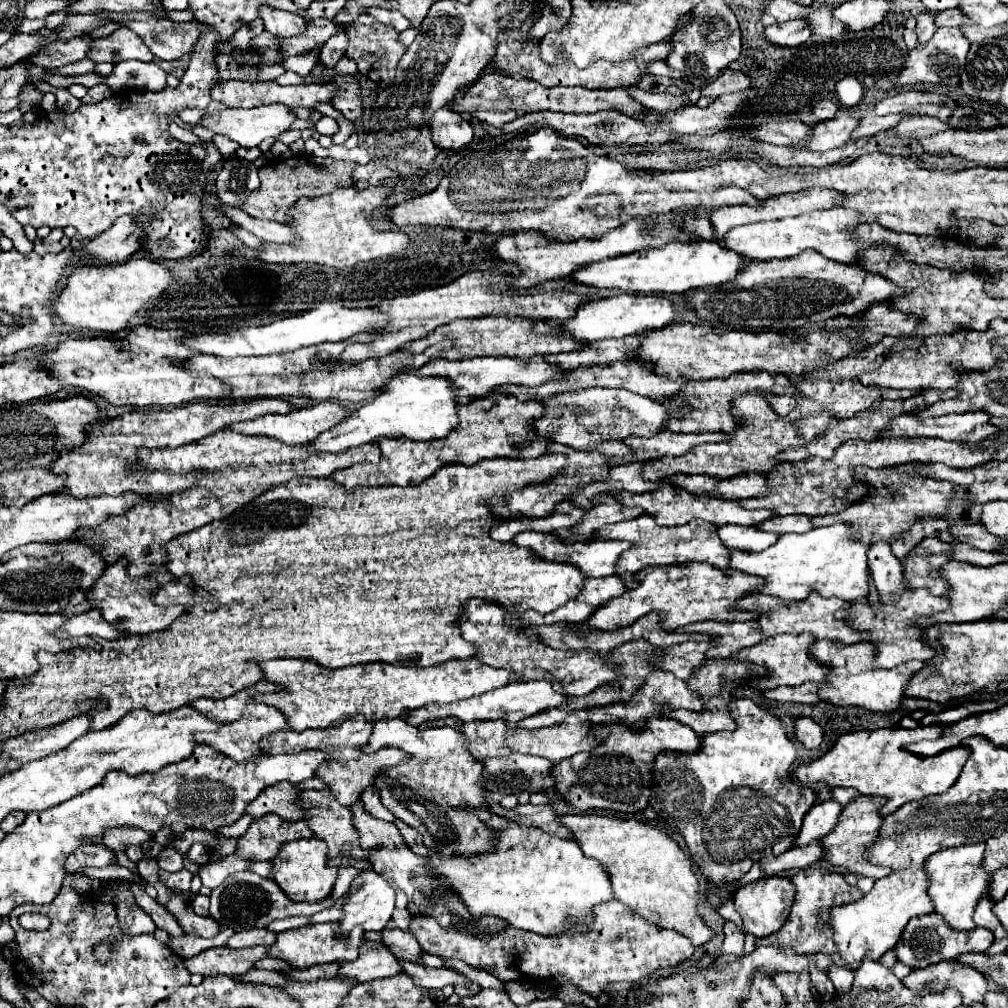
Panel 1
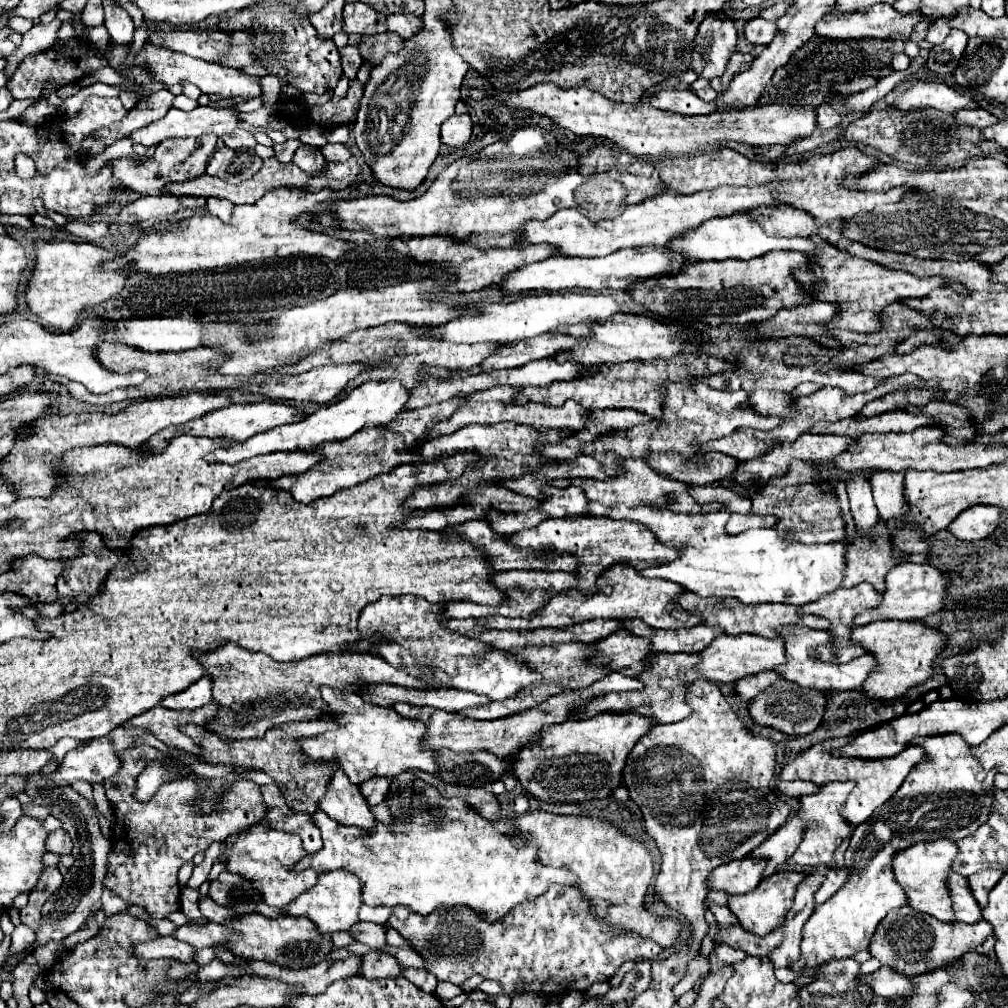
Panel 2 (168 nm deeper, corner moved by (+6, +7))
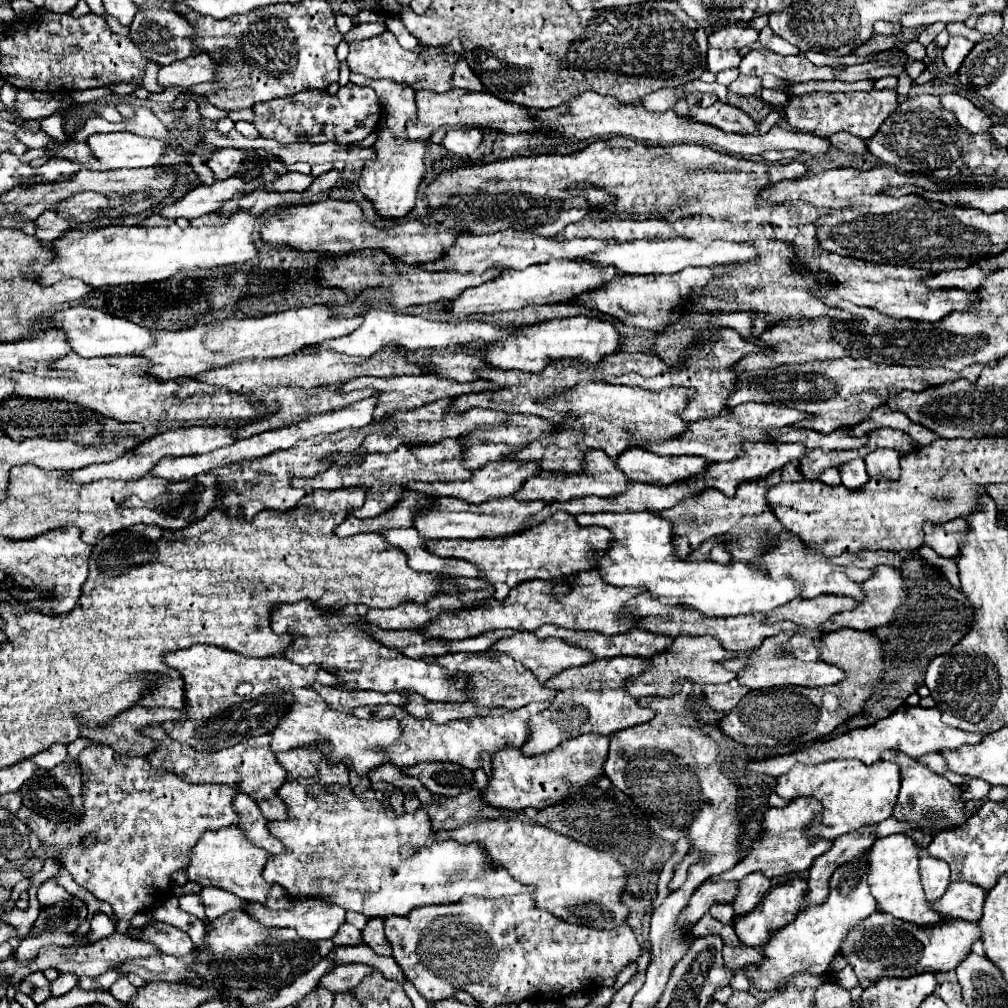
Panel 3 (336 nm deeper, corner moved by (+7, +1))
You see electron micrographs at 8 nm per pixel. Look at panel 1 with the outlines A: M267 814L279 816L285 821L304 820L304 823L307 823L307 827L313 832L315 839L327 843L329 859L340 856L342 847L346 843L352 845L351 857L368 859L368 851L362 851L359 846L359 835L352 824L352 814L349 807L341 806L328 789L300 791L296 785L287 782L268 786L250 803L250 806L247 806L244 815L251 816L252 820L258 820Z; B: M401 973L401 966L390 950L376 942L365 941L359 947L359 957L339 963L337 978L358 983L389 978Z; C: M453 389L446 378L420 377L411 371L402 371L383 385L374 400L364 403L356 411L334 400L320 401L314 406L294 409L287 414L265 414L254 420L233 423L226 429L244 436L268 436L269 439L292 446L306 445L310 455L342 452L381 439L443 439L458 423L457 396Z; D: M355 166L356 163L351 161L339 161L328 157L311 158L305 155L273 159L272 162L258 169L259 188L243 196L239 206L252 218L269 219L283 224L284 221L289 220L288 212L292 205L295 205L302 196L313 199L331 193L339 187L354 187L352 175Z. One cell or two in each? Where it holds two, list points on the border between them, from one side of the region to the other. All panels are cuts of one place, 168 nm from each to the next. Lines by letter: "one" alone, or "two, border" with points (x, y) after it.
A: two, border (302, 791), (298, 796), (299, 806), (303, 812), (302, 819)
B: one
C: two, border (352, 411), (334, 426), (321, 431), (306, 445)
D: one

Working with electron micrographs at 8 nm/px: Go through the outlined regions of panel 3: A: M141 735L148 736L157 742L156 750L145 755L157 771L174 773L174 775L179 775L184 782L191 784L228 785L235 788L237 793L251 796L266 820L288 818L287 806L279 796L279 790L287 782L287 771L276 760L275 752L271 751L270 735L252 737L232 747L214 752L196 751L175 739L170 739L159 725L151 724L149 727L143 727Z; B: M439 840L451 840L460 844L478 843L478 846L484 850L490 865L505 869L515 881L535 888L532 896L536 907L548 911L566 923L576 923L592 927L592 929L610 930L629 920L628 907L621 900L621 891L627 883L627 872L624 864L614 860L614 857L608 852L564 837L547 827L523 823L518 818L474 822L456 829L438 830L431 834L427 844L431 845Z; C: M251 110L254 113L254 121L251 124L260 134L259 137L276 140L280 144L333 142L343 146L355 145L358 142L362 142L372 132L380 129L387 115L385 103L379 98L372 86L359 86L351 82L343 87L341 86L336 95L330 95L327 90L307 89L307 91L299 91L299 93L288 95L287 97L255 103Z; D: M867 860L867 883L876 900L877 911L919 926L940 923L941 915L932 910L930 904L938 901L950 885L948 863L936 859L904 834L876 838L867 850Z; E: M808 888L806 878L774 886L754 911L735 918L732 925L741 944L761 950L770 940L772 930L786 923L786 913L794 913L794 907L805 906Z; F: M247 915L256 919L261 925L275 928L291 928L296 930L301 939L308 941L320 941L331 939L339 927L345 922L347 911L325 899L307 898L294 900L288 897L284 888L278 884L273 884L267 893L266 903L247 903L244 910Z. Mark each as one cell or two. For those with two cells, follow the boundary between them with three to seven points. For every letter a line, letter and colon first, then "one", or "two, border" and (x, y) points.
A: one
B: one
C: one
D: two, border (922, 849), (918, 853), (919, 882), (923, 895), (929, 904)
E: one
F: one

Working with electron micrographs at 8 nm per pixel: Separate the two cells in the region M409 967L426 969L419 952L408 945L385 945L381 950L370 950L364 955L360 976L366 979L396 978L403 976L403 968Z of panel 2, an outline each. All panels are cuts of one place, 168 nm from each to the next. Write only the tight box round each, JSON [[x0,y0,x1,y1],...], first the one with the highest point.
[[380,945,426,969],[360,950,404,979]]

